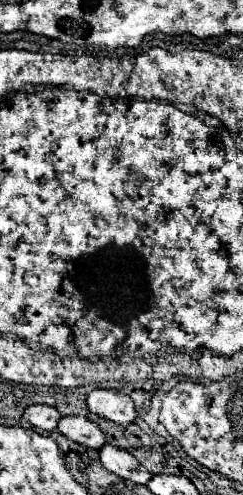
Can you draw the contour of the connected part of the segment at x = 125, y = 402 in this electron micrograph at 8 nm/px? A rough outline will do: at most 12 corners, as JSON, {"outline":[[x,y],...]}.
{"outline":[[94,389],[86,405],[116,425],[136,419],[132,399],[118,391]]}

